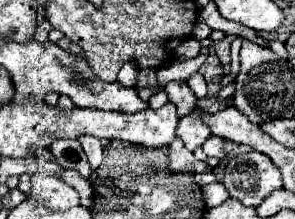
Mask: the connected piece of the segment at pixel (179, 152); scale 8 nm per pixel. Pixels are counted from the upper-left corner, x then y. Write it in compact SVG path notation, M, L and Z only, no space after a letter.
M175 139L173 145L169 147L169 159L171 159L171 167L173 171L181 171L181 173L207 173L211 171L207 163L195 159L195 155L183 147L181 139Z

